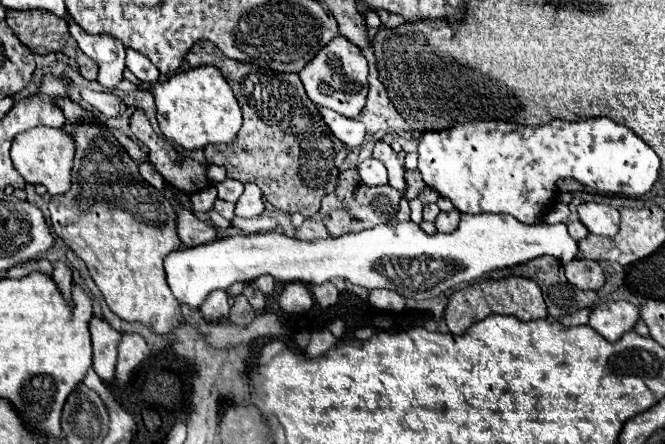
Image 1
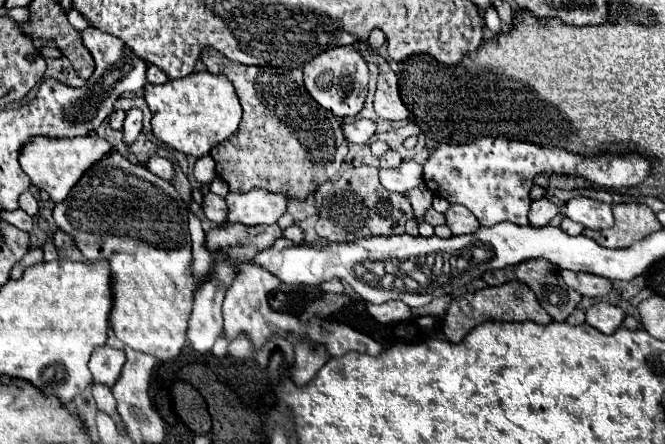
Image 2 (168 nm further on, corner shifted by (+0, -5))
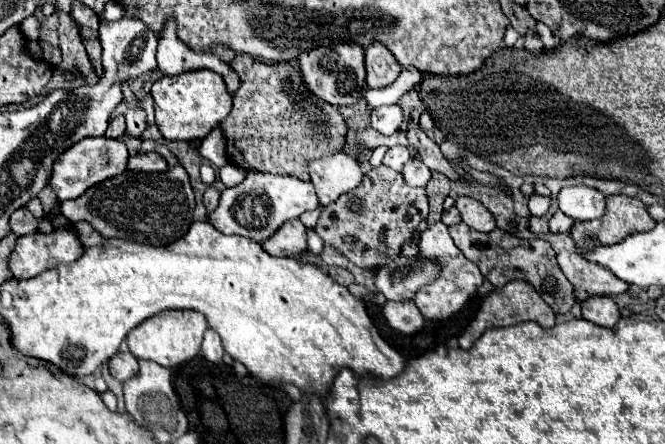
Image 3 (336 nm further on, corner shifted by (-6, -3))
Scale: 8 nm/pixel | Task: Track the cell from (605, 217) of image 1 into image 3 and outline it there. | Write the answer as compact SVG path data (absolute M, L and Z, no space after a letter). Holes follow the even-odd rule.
M564 187L558 195L558 207L576 221L592 221L604 217L606 195L592 187Z

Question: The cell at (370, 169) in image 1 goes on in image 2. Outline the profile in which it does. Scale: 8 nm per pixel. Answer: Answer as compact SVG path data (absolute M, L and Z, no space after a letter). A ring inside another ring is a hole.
M402 161L398 165L398 169L382 169L380 171L380 183L388 191L396 191L396 193L406 193L408 189L422 185L424 183L422 179L424 179L422 165L416 161Z

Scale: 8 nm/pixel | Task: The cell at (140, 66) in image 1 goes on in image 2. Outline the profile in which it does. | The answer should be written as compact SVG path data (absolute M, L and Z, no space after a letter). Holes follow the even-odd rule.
M148 65L146 77L148 77L148 83L166 83L168 81L168 75L156 65Z

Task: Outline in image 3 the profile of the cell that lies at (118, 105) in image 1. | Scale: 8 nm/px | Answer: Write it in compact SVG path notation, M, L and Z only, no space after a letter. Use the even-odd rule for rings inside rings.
M116 115L116 117L112 117L112 121L110 121L110 127L108 127L108 131L106 131L106 137L118 139L120 135L124 135L124 131L126 131L124 115Z

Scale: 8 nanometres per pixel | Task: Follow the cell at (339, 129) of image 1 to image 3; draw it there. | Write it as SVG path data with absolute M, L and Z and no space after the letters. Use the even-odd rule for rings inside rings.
M396 105L378 107L370 113L370 127L380 135L392 135L400 127L402 119L404 119L404 113L400 107Z

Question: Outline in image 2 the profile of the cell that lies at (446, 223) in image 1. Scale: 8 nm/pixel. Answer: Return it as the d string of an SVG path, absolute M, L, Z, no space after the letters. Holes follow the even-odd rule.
M450 205L450 209L446 211L446 225L454 235L474 233L480 227L478 219L464 205Z

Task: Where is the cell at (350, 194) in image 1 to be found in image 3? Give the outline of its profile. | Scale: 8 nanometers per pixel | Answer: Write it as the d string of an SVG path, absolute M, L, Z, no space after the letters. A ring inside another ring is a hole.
M372 167L364 173L360 185L344 195L340 195L334 203L326 205L316 223L316 233L324 239L324 243L338 249L352 263L362 269L374 269L382 263L380 253L390 251L396 255L402 243L414 237L414 231L422 219L428 215L428 197L424 189L406 187L402 183L402 175L390 171L390 167Z

